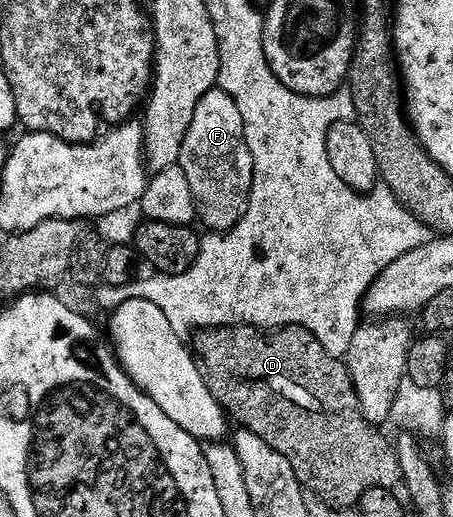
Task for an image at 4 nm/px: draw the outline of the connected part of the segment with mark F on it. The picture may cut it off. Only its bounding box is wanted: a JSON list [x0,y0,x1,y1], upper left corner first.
[185,87,255,235]

